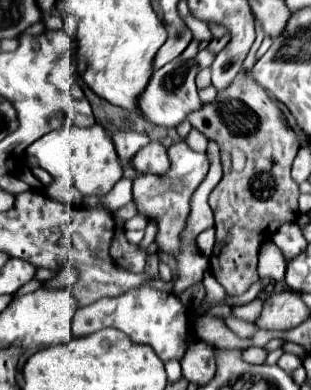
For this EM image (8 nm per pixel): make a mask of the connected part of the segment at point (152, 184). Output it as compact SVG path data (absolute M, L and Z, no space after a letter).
M177 142L169 148L169 158L171 158L171 170L165 176L153 176L147 174L145 178L137 178L133 184L133 200L137 204L137 210L159 224L157 232L157 242L161 248L165 248L169 254L177 252L179 248L179 234L185 226L185 218L189 214L189 198L193 190L201 184L209 170L209 160L205 154L199 154L187 146L187 142Z

